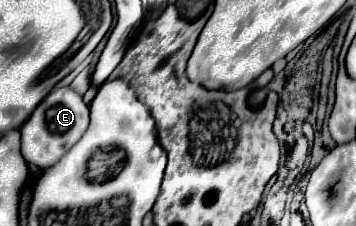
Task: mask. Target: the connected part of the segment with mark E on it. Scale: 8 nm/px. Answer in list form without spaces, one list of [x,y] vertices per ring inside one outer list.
[[[56,88],[52,90],[32,112],[32,116],[22,126],[22,154],[30,166],[40,170],[52,168],[64,152],[68,152],[86,132],[90,122],[90,108],[84,104],[82,96],[76,94],[72,88]]]

